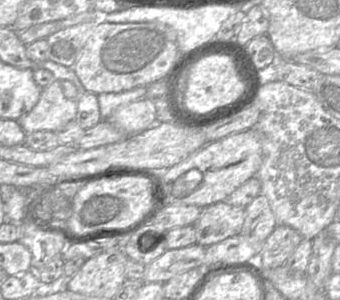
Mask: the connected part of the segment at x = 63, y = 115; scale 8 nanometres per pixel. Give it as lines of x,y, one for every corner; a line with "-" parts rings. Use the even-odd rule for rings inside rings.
55,79
42,88
36,105
17,121
26,133
38,130
56,131
76,118
77,100
67,98
61,81

